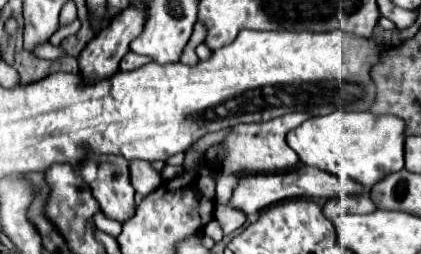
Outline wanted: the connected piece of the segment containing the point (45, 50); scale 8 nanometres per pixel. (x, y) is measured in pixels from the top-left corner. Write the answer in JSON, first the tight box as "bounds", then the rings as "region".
{"bounds":[34,42,66,60],"region":[[[50,42],[40,44],[40,46],[34,50],[34,54],[40,56],[40,58],[44,58],[44,60],[58,60],[58,58],[66,56],[66,52],[64,52],[62,46],[52,46]]]}

